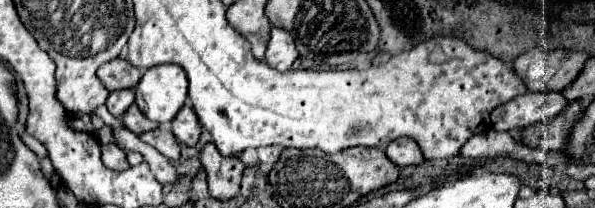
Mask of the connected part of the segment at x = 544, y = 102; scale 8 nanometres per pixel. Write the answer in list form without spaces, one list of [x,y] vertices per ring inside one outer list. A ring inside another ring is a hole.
[[[546,92],[546,94],[522,94],[512,98],[510,102],[494,108],[492,126],[494,130],[512,130],[524,128],[536,122],[548,122],[566,106],[566,98],[562,92]]]

